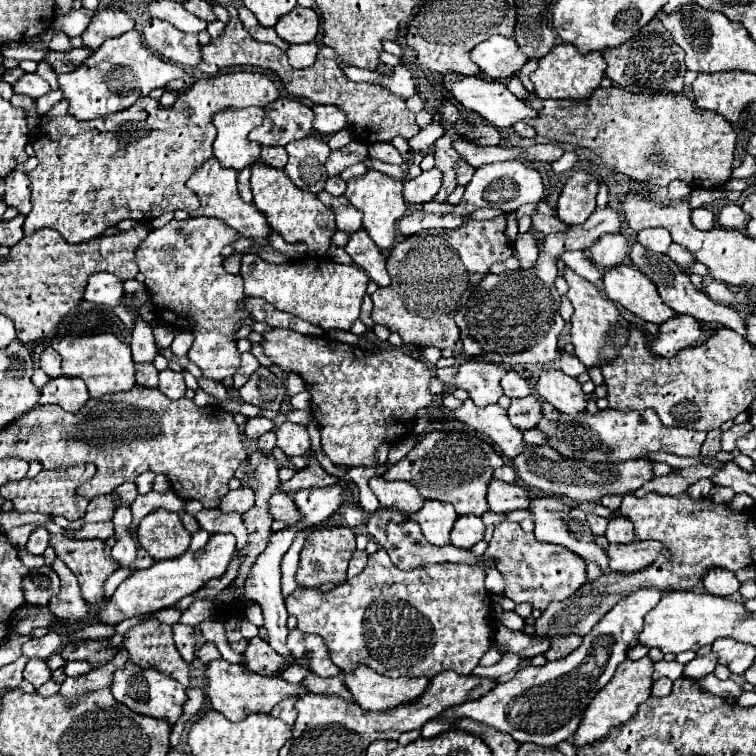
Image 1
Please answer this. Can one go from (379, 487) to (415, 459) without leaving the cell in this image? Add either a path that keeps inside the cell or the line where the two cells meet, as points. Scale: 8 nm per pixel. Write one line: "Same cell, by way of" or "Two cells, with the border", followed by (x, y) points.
Two cells, with the border (382, 477), (385, 478), (387, 481), (401, 480), (410, 482), (410, 484), (416, 486), (416, 488), (419, 490), (419, 493), (426, 500)

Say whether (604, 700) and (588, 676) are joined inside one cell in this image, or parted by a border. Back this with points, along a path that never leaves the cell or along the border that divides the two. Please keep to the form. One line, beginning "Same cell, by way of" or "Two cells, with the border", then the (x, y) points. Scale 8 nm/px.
Two cells, with the border (570, 742), (574, 732), (581, 725), (582, 716), (585, 714), (592, 698), (610, 682), (616, 673), (617, 667), (627, 659)

